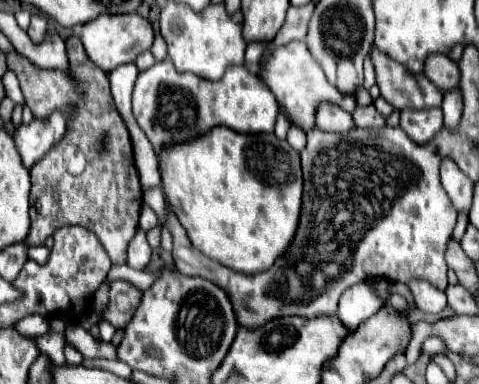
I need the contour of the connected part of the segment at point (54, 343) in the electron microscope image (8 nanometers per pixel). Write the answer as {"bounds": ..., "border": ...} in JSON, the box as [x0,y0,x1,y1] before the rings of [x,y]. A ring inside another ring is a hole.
{"bounds":[36,318,66,365],"border":[[[53,318],[50,322],[50,330],[44,336],[38,336],[36,338],[36,346],[38,346],[40,354],[46,354],[52,360],[56,360],[56,365],[66,364],[64,355],[64,347],[66,344],[65,330],[66,324],[64,324],[64,320]]]}

